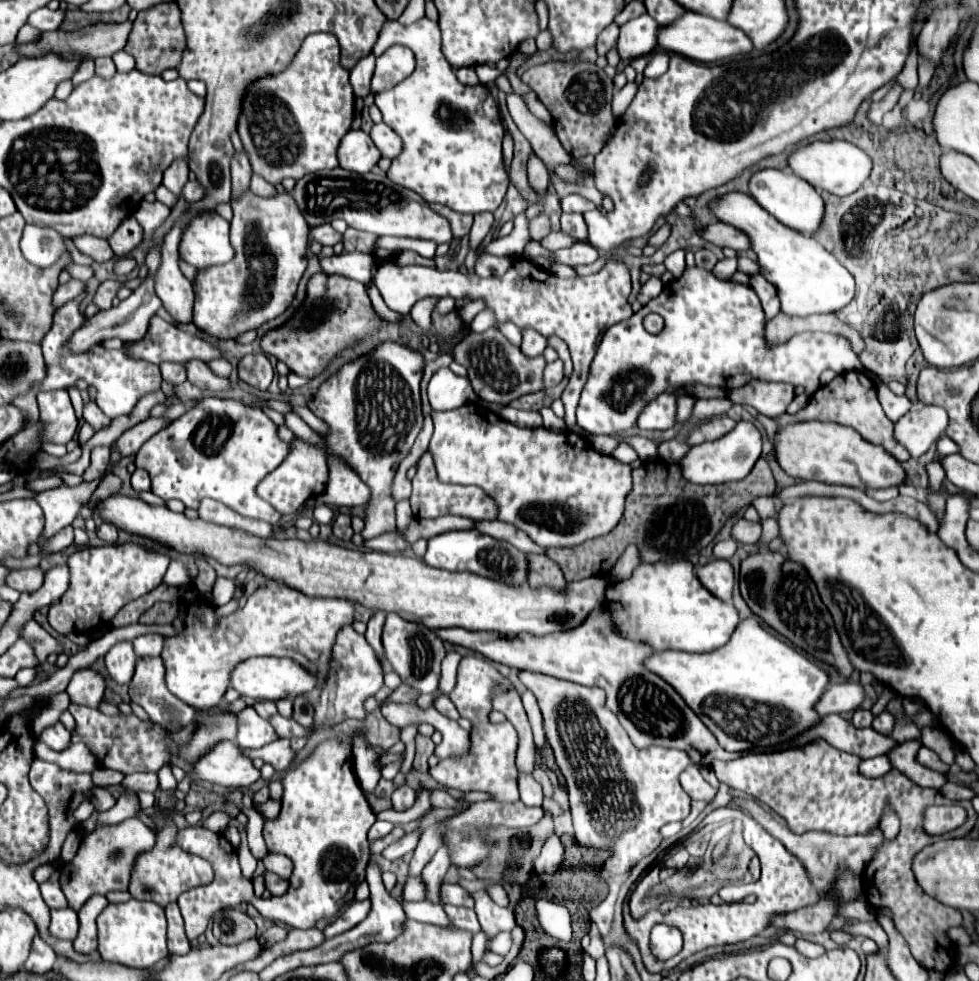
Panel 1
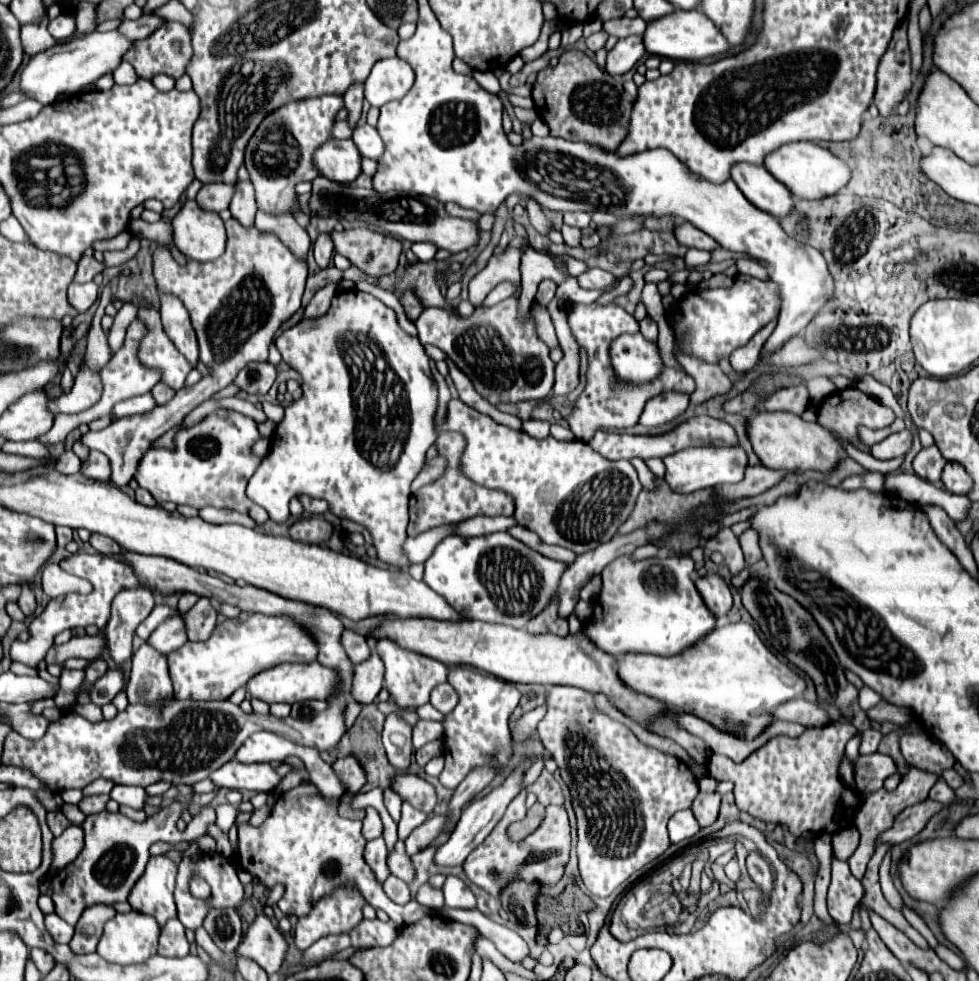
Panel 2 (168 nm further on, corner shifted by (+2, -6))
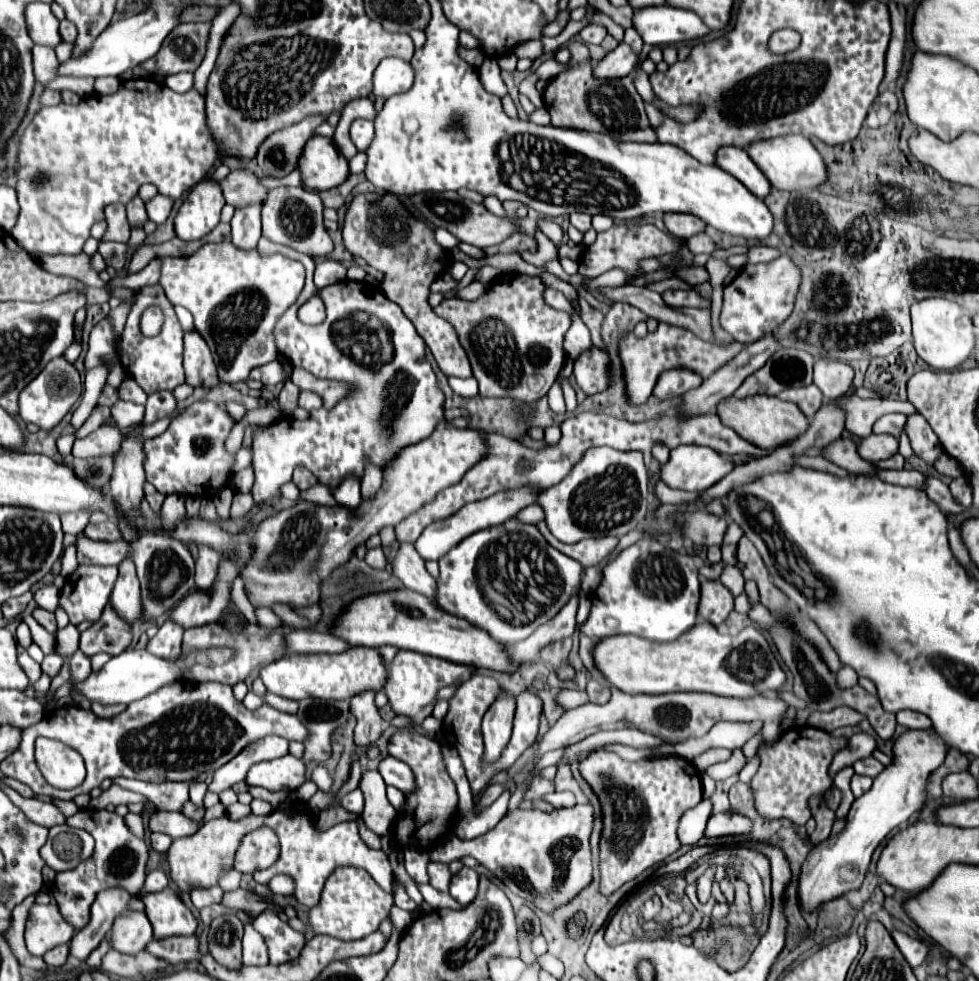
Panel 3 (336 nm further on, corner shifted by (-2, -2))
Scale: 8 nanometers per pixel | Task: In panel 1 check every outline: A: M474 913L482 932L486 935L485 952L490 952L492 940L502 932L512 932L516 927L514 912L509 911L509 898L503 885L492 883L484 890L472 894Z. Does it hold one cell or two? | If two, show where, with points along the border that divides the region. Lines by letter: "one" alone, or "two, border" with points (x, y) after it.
A: two, border (485, 890), (493, 901), (506, 908)

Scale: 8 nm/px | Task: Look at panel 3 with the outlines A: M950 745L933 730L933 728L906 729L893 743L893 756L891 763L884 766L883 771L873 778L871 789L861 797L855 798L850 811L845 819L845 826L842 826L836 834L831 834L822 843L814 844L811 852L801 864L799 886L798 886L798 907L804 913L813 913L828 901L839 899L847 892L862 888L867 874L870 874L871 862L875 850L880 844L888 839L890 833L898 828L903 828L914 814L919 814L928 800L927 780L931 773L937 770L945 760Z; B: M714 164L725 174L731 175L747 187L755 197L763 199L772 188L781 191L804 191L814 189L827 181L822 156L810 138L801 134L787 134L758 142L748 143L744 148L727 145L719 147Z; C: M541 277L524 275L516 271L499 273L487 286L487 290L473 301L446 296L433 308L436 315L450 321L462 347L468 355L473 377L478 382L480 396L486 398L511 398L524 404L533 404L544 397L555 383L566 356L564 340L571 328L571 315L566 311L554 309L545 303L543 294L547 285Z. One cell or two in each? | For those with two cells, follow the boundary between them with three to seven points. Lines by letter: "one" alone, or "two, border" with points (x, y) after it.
A: one
B: two, border (744, 148), (743, 150), (772, 187)
C: one

